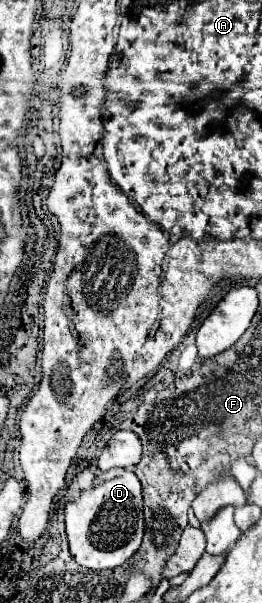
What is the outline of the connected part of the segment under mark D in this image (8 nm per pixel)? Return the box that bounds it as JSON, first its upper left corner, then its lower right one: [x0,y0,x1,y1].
[66,468,144,570]

